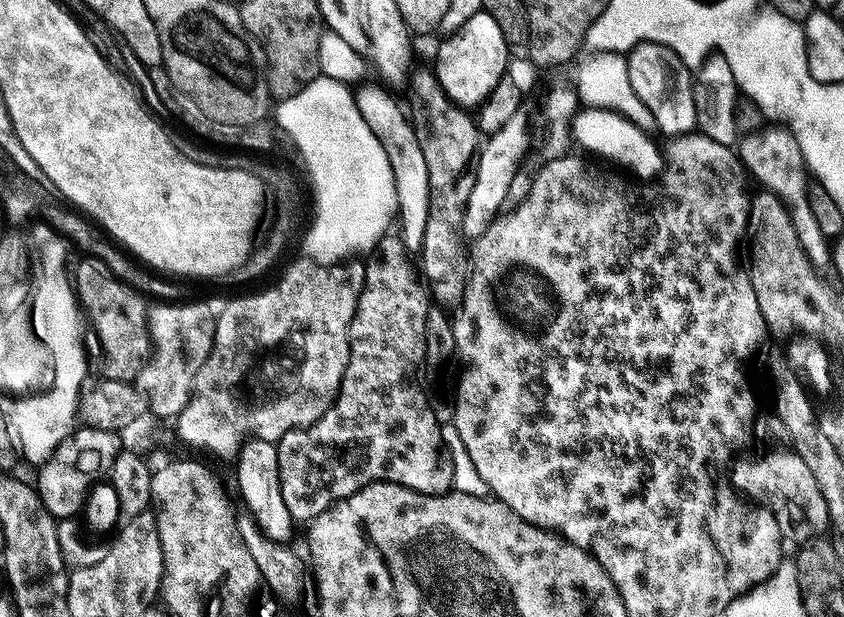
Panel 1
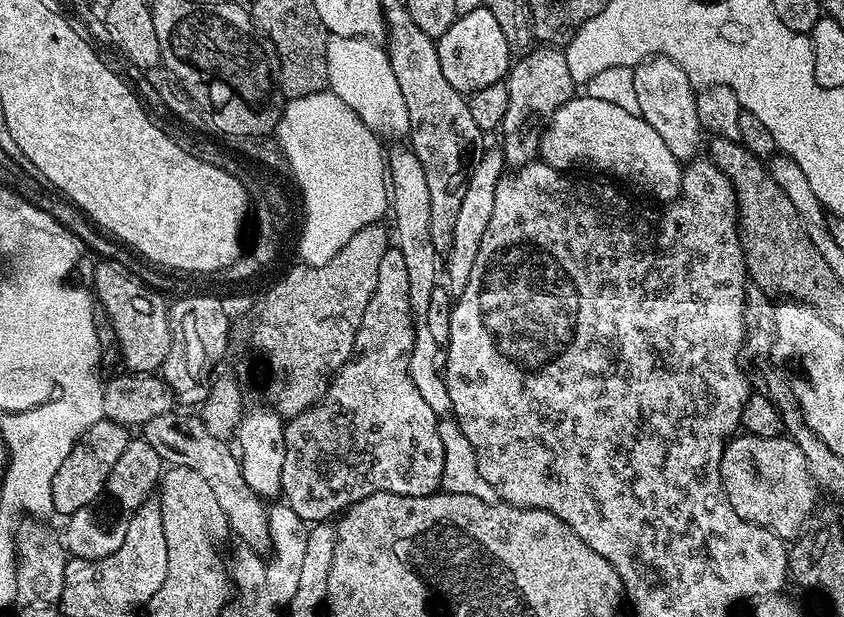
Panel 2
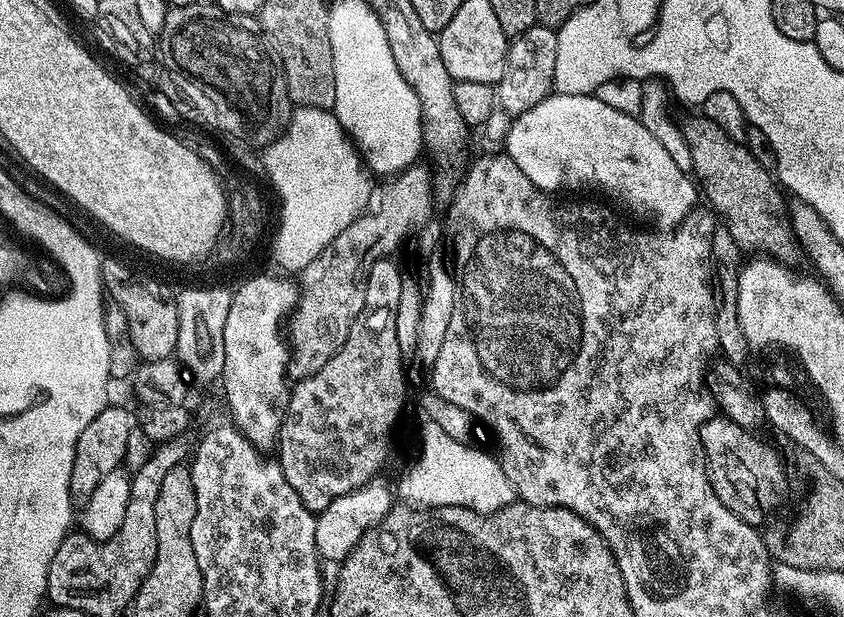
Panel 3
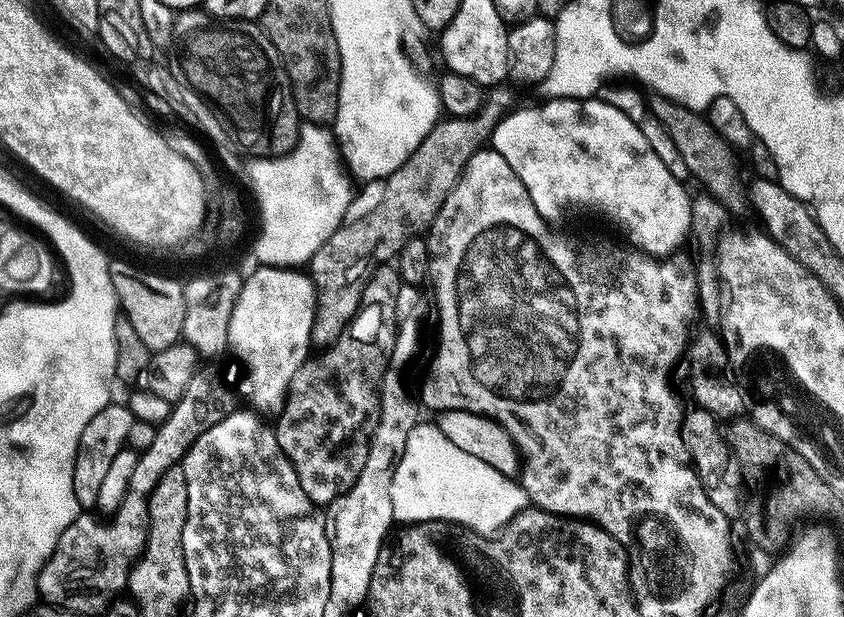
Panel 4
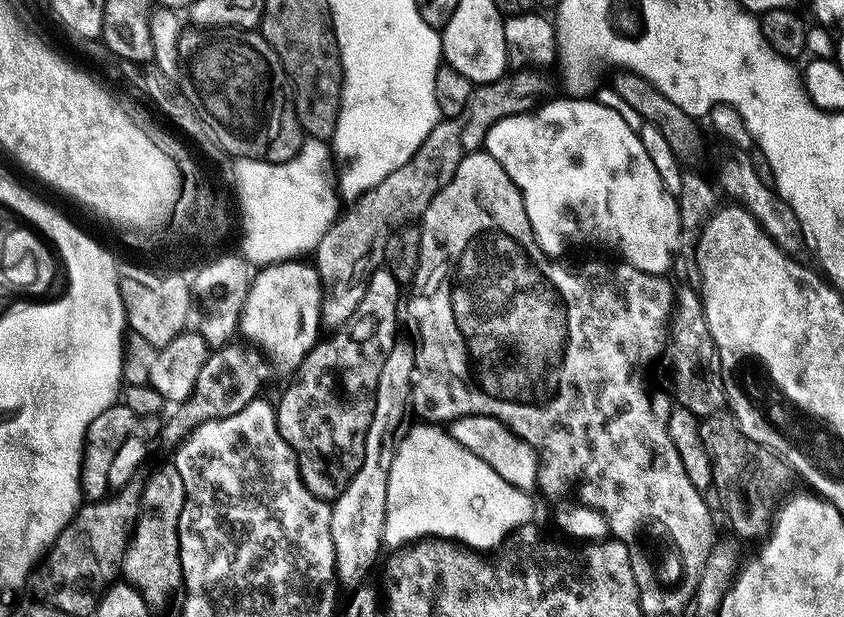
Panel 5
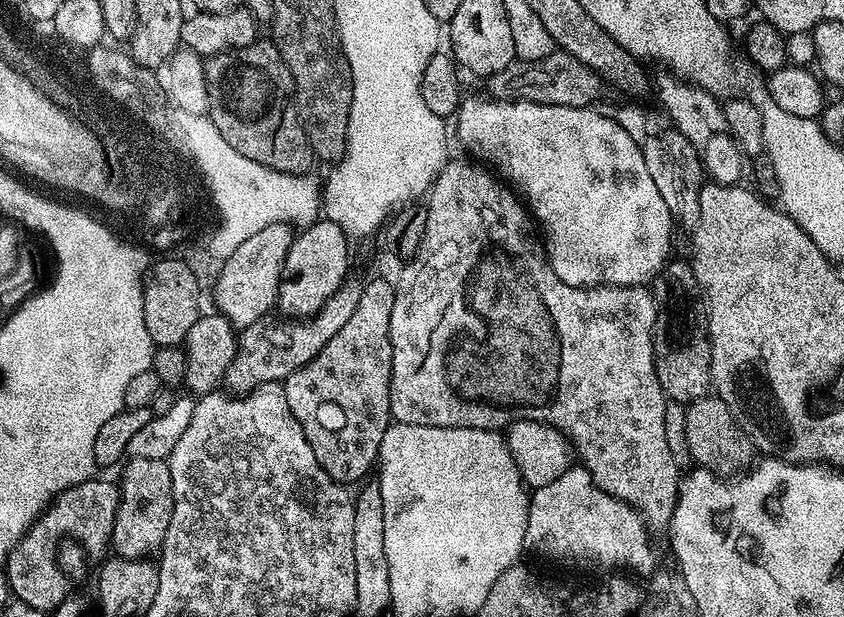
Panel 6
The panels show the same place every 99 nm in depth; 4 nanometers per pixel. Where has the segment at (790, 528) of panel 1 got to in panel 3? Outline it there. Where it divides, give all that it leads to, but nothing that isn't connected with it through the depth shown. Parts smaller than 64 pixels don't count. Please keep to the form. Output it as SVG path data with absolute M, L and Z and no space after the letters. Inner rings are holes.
M722 414L713 416L700 427L700 441L708 463L712 489L733 514L753 526L763 525L764 512L778 507L780 499L782 504L786 496L784 464L779 454L758 437L756 432L746 431Z

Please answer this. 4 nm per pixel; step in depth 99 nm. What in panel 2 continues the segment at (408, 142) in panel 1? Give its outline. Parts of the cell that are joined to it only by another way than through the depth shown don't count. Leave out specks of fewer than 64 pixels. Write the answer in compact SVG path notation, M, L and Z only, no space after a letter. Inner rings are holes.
M407 147L387 149L386 176L390 181L390 216L396 219L394 244L400 249L406 262L406 274L410 281L410 310L416 319L414 350L410 350L410 382L414 382L418 394L422 394L422 399L428 403L430 410L434 410L434 414L440 418L440 410L451 413L452 407L450 390L446 390L446 382L442 375L442 348L436 344L424 321L429 311L431 294L438 282L438 253L434 246L434 238L430 238L430 190L426 186L422 162L418 162L418 158Z

